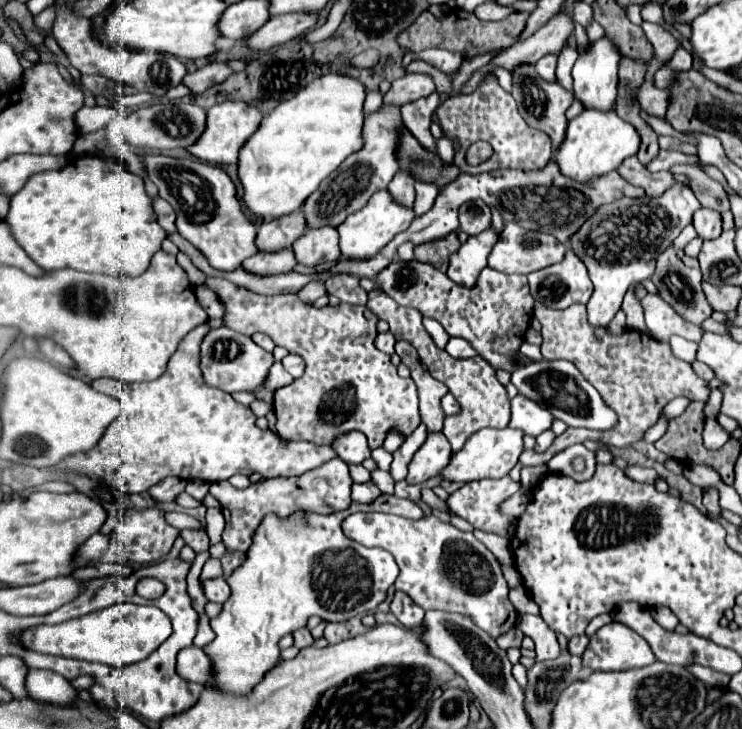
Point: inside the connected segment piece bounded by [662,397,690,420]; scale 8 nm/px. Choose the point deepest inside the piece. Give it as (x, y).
(677, 406)

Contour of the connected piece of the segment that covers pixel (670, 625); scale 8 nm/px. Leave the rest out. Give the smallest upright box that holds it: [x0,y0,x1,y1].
[649,606,679,630]

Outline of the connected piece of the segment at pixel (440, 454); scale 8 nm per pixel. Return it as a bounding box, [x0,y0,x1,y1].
[409,434,451,484]

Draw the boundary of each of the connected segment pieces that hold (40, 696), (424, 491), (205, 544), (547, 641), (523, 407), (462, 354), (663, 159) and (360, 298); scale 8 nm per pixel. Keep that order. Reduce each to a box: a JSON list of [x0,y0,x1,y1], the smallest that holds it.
[[27,670,77,706],[421,488,447,512],[181,530,209,554],[517,614,561,662],[511,396,555,436],[445,338,475,358],[647,150,697,170],[325,274,367,304]]

